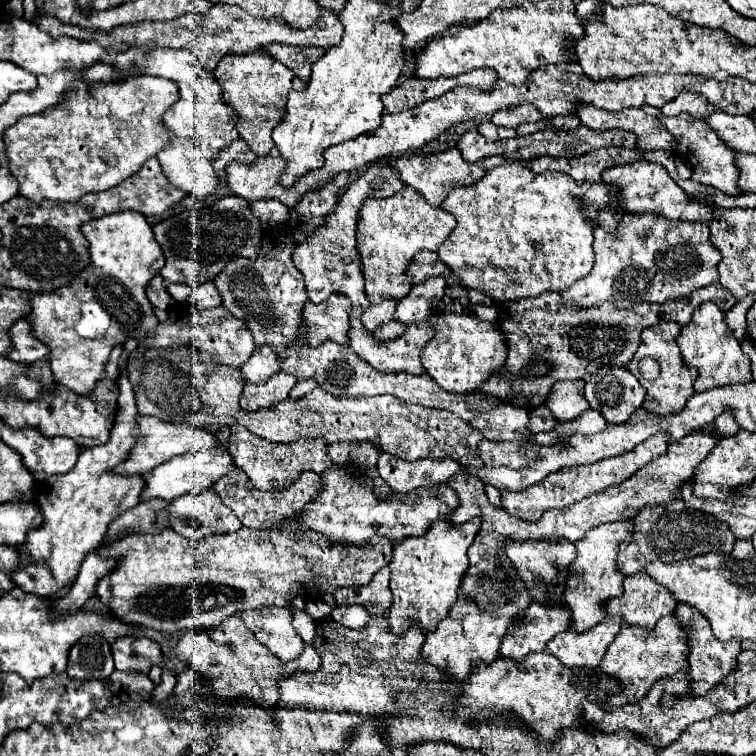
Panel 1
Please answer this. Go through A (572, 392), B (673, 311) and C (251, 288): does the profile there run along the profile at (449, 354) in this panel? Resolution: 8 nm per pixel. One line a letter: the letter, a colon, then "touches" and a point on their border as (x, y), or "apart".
A: apart
B: touches (505, 341)
C: touches (446, 389)

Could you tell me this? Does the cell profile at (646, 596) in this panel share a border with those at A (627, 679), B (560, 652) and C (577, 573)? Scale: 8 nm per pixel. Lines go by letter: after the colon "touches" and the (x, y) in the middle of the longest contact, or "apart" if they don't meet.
A: touches (647, 629)
B: touches (617, 615)
C: touches (614, 597)

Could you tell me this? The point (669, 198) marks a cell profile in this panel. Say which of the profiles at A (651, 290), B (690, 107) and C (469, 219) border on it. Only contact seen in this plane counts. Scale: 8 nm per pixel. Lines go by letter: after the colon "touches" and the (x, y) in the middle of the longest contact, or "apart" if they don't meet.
A: touches (666, 217)
B: apart
C: touches (619, 193)

